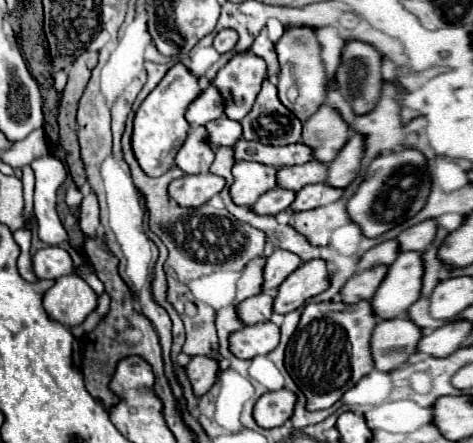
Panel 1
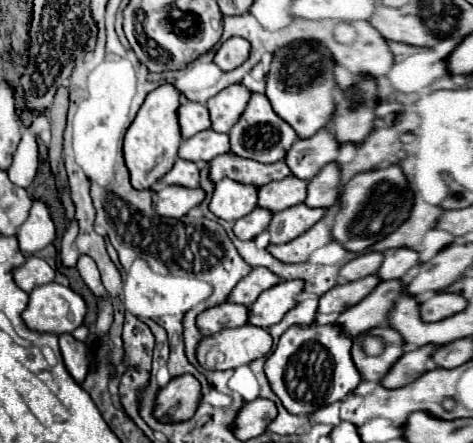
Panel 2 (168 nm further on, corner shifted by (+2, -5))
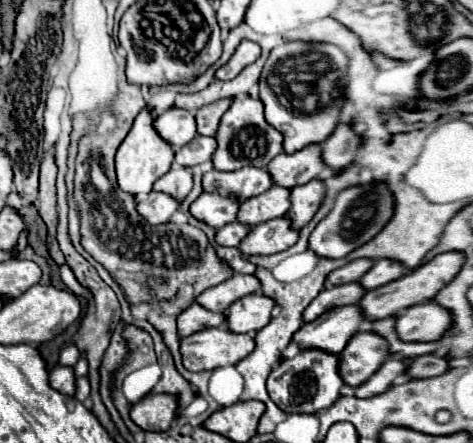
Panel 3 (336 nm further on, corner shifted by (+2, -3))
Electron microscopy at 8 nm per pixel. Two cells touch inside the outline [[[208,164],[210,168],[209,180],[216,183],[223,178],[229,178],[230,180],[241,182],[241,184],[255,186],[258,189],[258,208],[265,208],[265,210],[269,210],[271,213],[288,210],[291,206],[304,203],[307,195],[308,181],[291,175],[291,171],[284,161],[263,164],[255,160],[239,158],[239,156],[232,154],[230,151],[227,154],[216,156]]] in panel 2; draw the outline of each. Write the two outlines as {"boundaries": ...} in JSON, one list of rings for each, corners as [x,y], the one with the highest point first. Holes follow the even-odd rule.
{"boundaries":[[[[231,151],[216,156],[208,162],[209,180],[216,183],[223,178],[241,182],[241,184],[255,186],[257,189],[269,182],[283,180],[291,175],[284,161],[263,164],[247,158],[239,158]]],[[[293,175],[283,178],[283,180],[269,182],[258,188],[257,206],[275,213],[304,203],[307,184],[306,179],[299,179]]]]}

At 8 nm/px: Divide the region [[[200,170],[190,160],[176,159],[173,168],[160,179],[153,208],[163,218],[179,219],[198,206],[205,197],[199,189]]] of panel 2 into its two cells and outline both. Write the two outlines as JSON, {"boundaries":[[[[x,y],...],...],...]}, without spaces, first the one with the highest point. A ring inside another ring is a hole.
{"boundaries":[[[[176,159],[173,168],[160,179],[161,186],[185,186],[185,188],[198,188],[200,170],[196,163],[190,160]]],[[[159,186],[161,190],[155,190],[153,208],[163,218],[179,219],[185,216],[189,210],[198,206],[205,197],[203,190],[199,188],[185,188],[185,186]]]]}

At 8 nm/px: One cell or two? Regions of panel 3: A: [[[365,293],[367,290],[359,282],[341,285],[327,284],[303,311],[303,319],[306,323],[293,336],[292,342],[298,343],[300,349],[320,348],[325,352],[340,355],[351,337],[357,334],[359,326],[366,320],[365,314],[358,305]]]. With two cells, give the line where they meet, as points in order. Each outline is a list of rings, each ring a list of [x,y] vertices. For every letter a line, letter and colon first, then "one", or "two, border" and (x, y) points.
A: two, border (357, 304), (350, 303), (330, 308), (311, 321), (306, 322)

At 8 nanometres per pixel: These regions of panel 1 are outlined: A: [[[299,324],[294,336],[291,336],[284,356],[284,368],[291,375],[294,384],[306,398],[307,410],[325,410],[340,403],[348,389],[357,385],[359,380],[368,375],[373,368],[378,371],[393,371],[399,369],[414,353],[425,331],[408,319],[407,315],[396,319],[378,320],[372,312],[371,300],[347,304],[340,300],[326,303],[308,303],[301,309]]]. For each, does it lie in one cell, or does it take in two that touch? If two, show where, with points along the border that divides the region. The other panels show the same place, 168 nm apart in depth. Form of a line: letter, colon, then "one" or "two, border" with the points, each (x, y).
A: two, border (378, 320), (370, 336), (371, 360), (374, 367)

